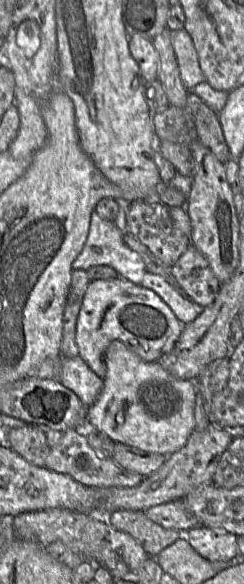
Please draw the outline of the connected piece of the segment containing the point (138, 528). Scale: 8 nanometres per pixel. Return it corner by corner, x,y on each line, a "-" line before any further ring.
114,510
105,516
105,520
113,528
130,534
153,558
182,536
177,530
153,522
143,511

